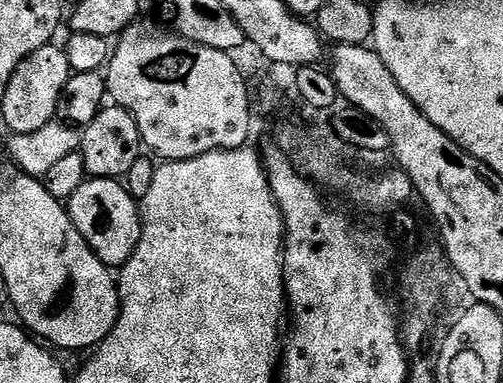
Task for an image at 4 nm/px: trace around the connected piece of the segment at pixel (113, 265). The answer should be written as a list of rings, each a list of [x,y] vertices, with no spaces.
[[[89,178],[65,204],[73,226],[77,226],[81,238],[85,238],[97,258],[101,258],[101,262],[112,270],[122,269],[123,265],[129,262],[141,242],[143,233],[140,205],[136,197],[134,200],[119,184],[122,183],[118,179]]]

